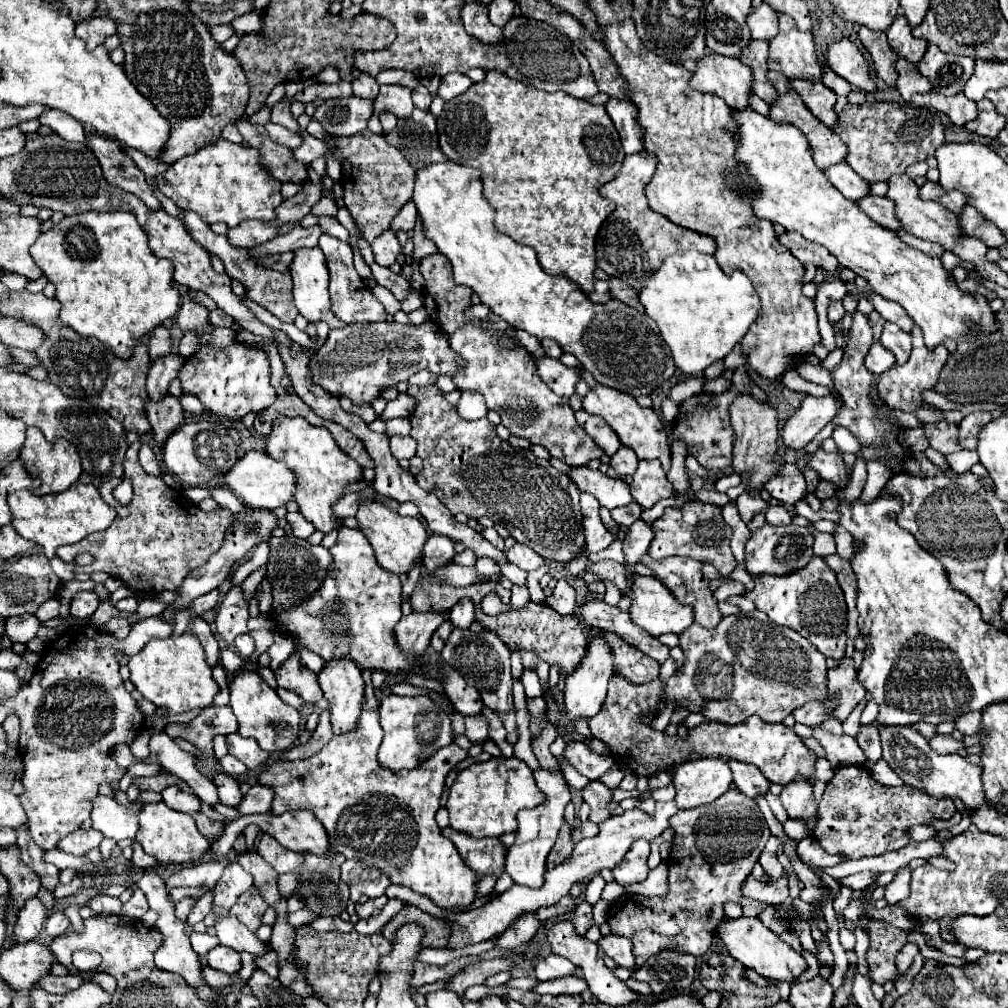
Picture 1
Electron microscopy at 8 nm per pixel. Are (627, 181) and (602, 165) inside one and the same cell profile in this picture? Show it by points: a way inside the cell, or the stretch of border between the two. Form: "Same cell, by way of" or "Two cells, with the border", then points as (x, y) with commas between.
Two cells, with the border (616, 207), (615, 203), (601, 195), (600, 190), (603, 188), (603, 185), (606, 185), (609, 181), (614, 181), (615, 177), (618, 177), (626, 155)

